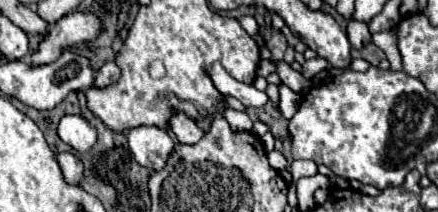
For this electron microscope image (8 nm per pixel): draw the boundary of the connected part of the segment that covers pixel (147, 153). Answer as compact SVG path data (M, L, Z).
M136 127L128 131L128 143L134 159L138 165L148 167L150 171L164 169L172 149L174 141L164 129L158 127Z

